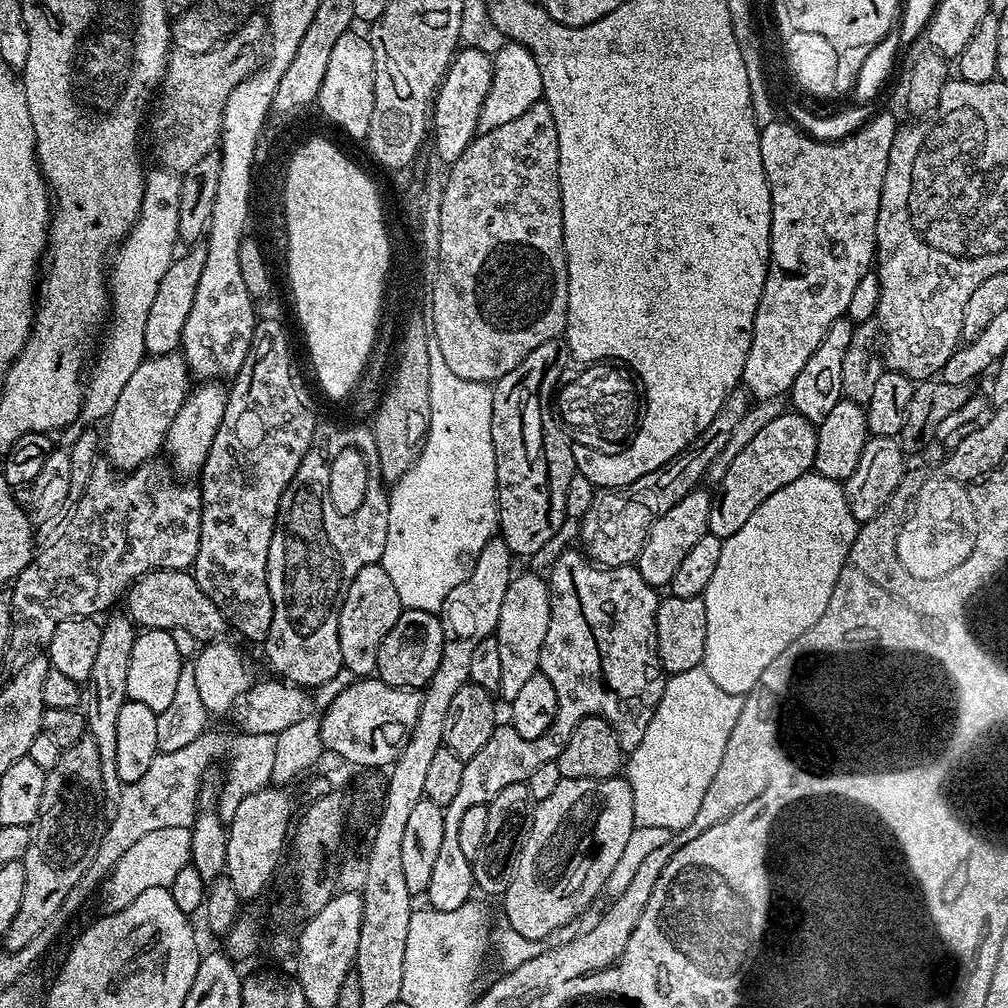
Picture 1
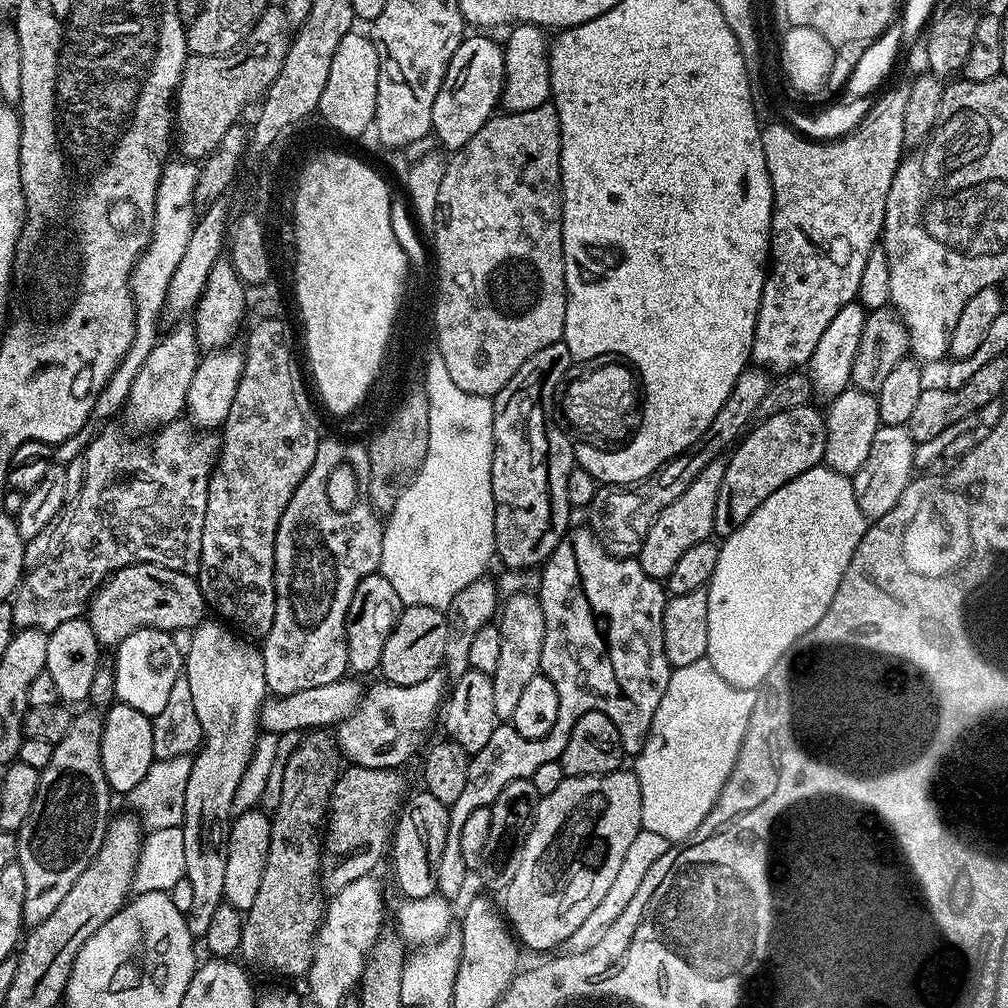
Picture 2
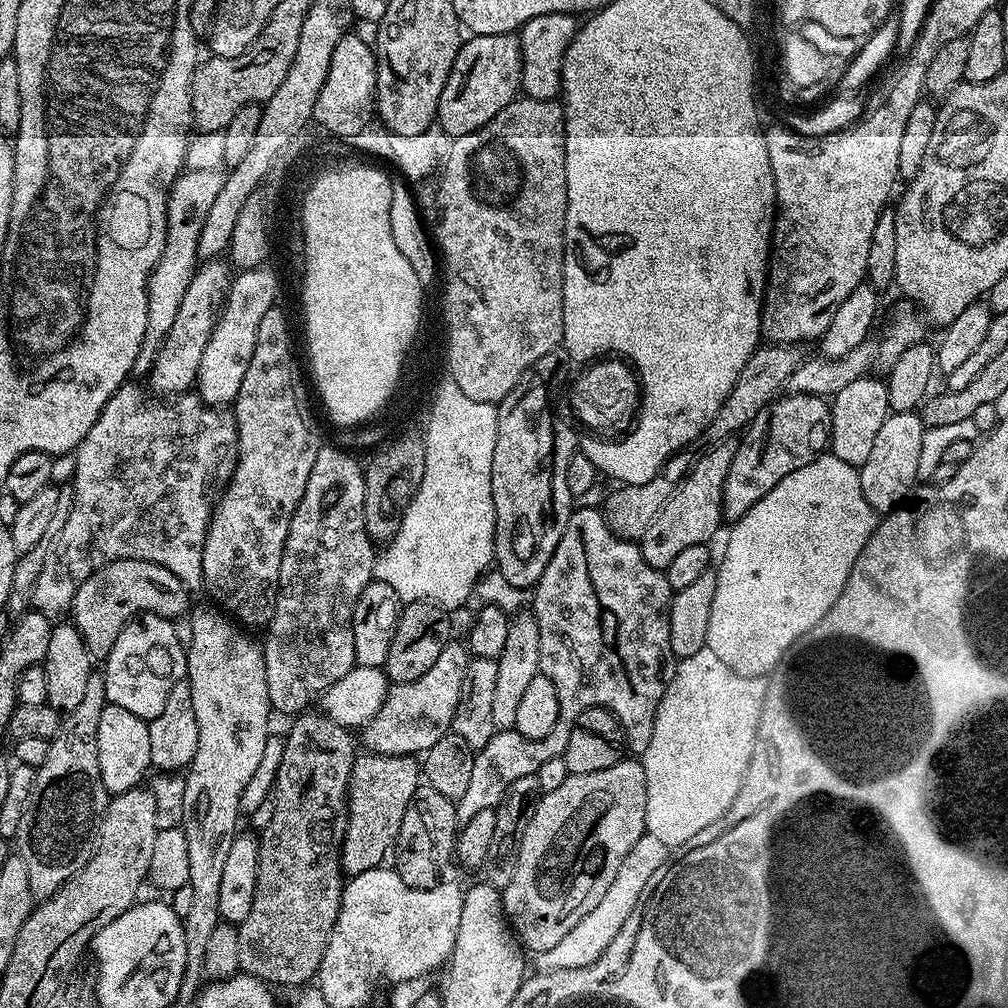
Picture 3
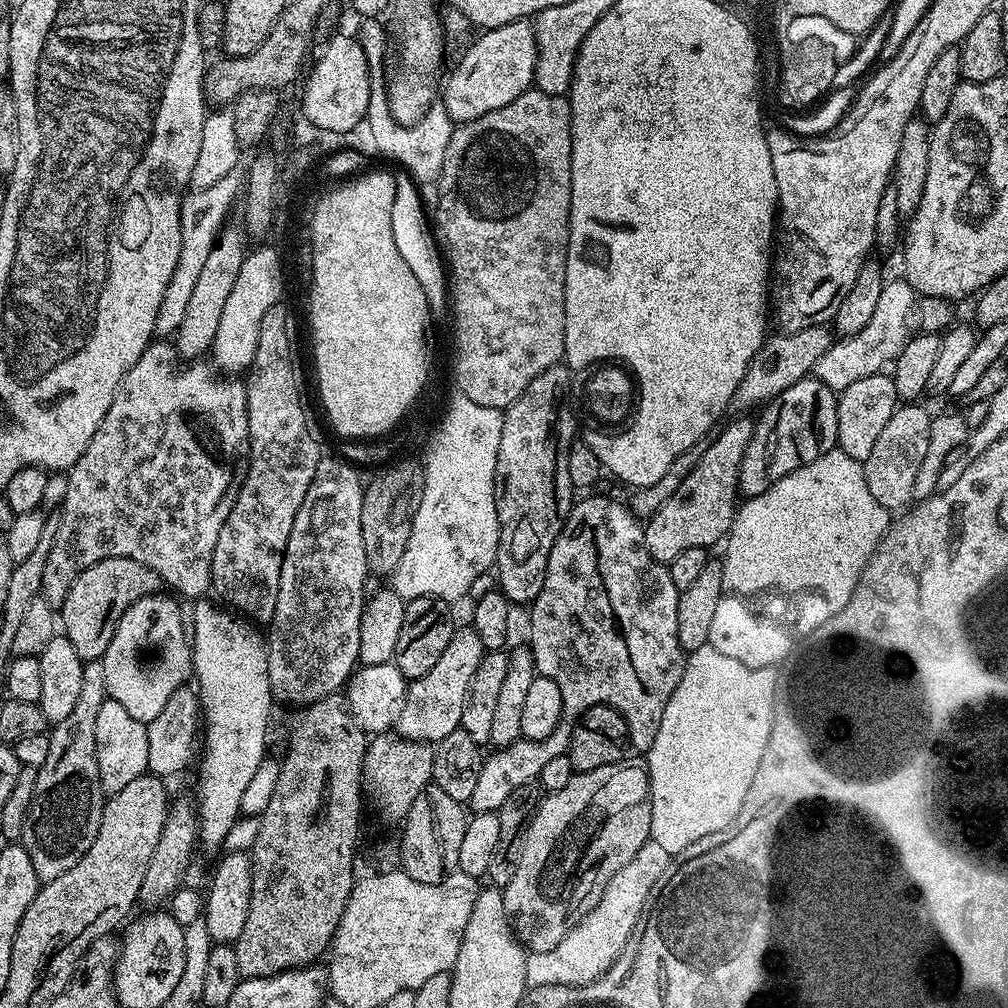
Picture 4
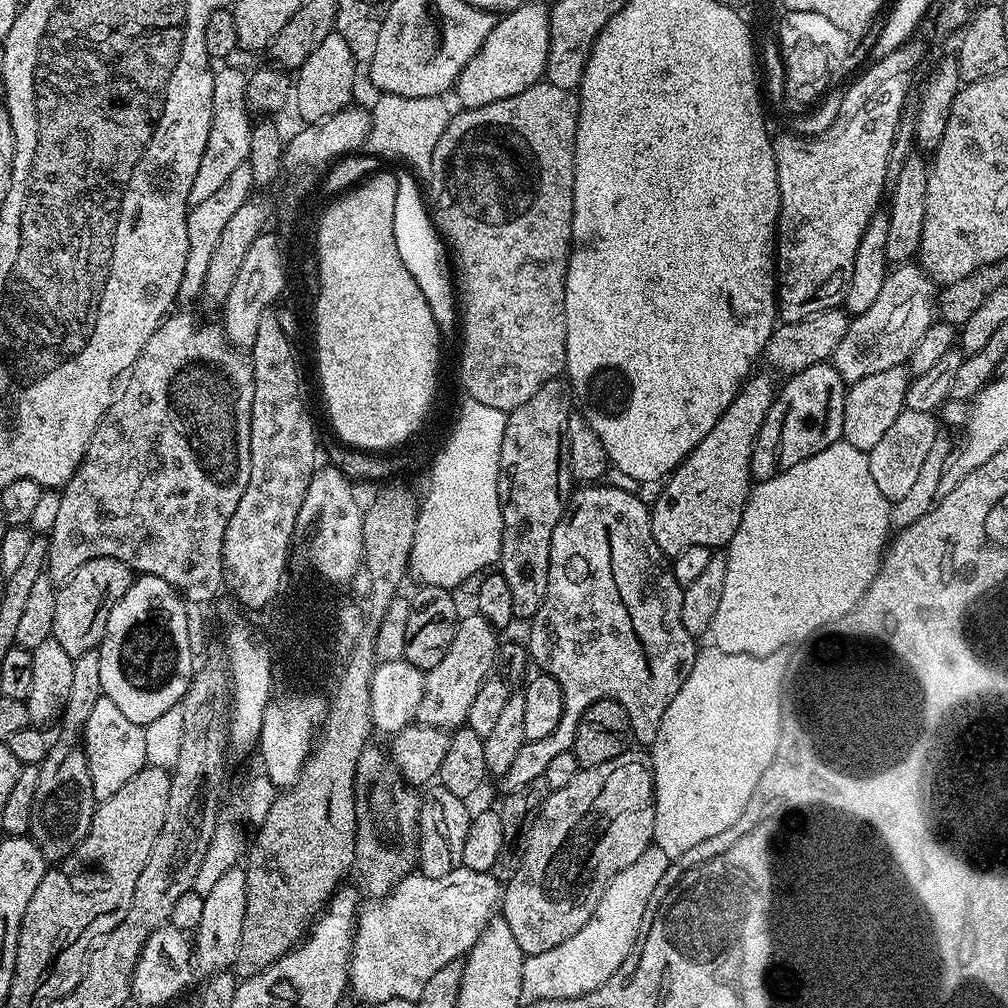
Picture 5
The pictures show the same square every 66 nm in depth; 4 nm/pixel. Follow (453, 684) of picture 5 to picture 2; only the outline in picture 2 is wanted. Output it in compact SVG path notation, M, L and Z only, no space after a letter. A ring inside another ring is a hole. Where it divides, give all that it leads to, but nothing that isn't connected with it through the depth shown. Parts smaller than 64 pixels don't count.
M437 670L434 674L430 674L430 678L418 682L414 686L398 686L397 684L379 682L380 684L374 685L369 692L367 689L361 695L359 704L339 724L335 725L334 735L341 753L347 759L349 756L349 761L352 764L361 764L367 768L399 769L400 764L406 763L416 751L419 753L425 747L424 739L427 738L432 723L435 720L437 723L442 712L442 705L446 699L444 680L446 681L445 673Z

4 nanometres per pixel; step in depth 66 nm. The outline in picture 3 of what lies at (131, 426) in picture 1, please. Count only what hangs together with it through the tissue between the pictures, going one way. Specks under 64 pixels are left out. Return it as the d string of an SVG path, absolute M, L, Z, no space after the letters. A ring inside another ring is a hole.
M224 258L205 260L193 272L192 281L186 286L186 294L182 294L178 314L170 325L170 334L166 334L164 344L152 363L151 391L157 397L172 398L177 394L187 393L195 385L198 366L202 366L202 350L206 350L206 342L210 342L210 334L214 330L233 279L233 269Z

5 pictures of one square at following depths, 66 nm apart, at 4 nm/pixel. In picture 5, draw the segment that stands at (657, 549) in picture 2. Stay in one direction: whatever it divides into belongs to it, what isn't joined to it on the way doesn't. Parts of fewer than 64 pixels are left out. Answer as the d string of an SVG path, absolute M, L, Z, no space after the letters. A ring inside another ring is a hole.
M753 374L744 381L740 393L726 406L722 418L714 422L714 430L694 446L694 450L680 467L663 481L664 489L651 505L652 537L671 558L682 554L690 546L723 549L734 538L738 522L746 510L748 493L754 487L752 447L772 401L776 399L777 381L768 376Z

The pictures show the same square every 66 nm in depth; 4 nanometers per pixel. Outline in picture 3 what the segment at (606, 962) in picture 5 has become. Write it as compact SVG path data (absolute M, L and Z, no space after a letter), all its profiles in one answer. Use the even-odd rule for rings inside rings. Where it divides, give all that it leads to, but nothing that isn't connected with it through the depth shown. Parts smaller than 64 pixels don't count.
M645 831L644 836L634 842L634 850L626 854L622 866L618 866L618 874L614 877L614 882L610 882L606 895L598 901L598 906L594 906L594 910L590 910L590 914L586 914L586 918L582 918L582 922L578 922L578 926L574 926L574 930L566 934L566 938L561 938L555 946L550 946L550 950L535 953L535 967L541 972L574 970L576 967L590 966L599 960L611 939L625 925L630 912L641 903L640 895L649 891L669 855L669 841L663 840L655 831Z

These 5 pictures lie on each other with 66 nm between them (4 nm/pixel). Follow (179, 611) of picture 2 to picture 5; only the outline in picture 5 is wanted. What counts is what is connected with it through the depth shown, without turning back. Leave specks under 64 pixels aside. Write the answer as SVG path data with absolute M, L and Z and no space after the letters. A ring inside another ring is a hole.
M94 558L82 566L65 584L59 585L54 602L52 638L73 658L99 649L106 634L110 610L130 590L134 573L127 564L114 558Z

